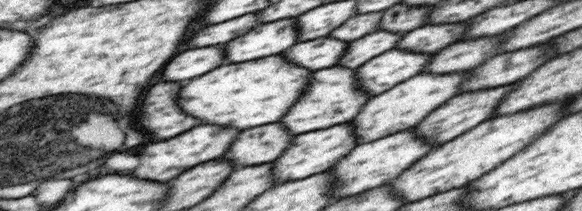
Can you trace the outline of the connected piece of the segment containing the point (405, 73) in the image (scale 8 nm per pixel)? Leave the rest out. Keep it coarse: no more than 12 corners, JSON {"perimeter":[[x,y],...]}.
{"perimeter":[[392,49],[358,69],[372,97],[424,69],[430,55]]}

